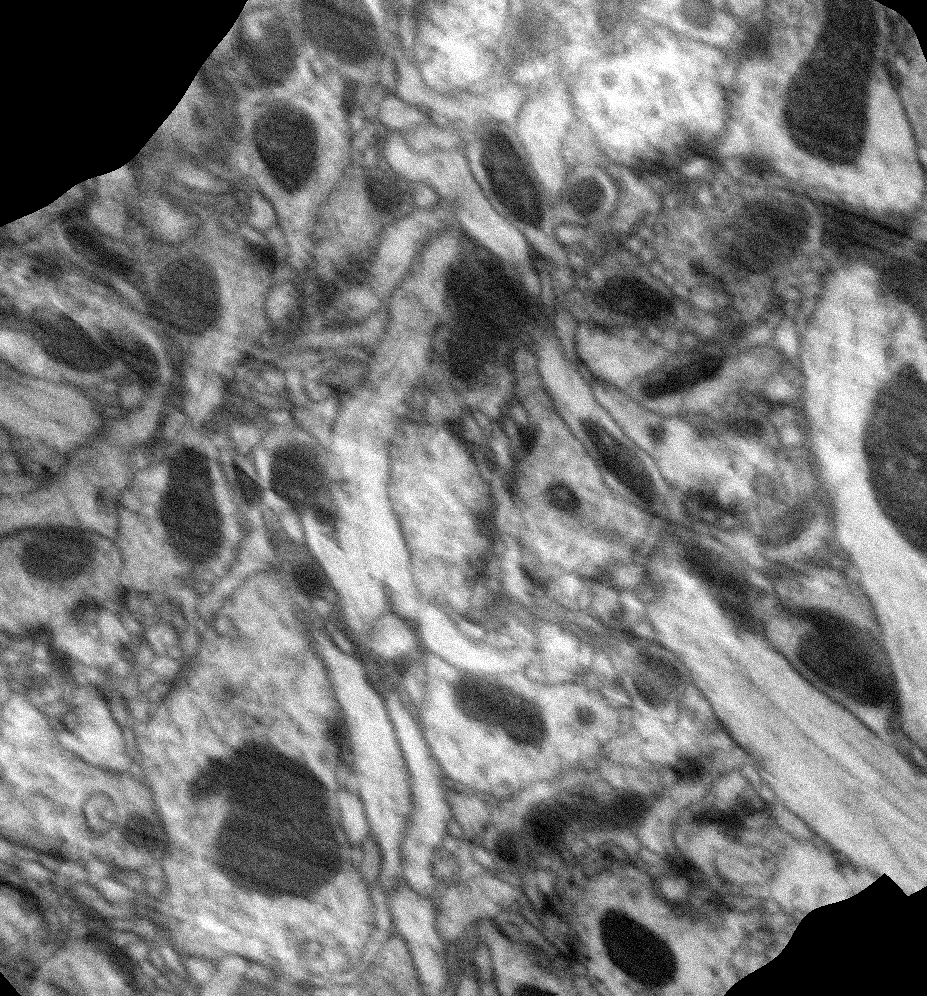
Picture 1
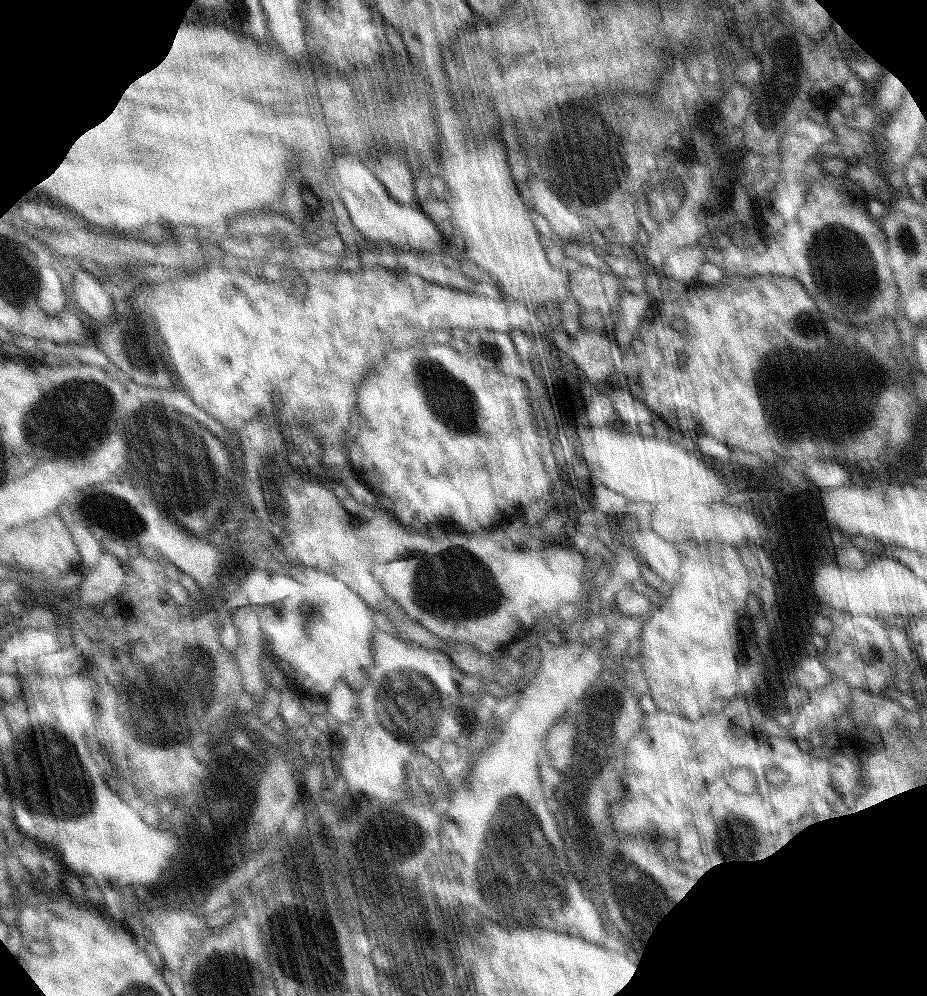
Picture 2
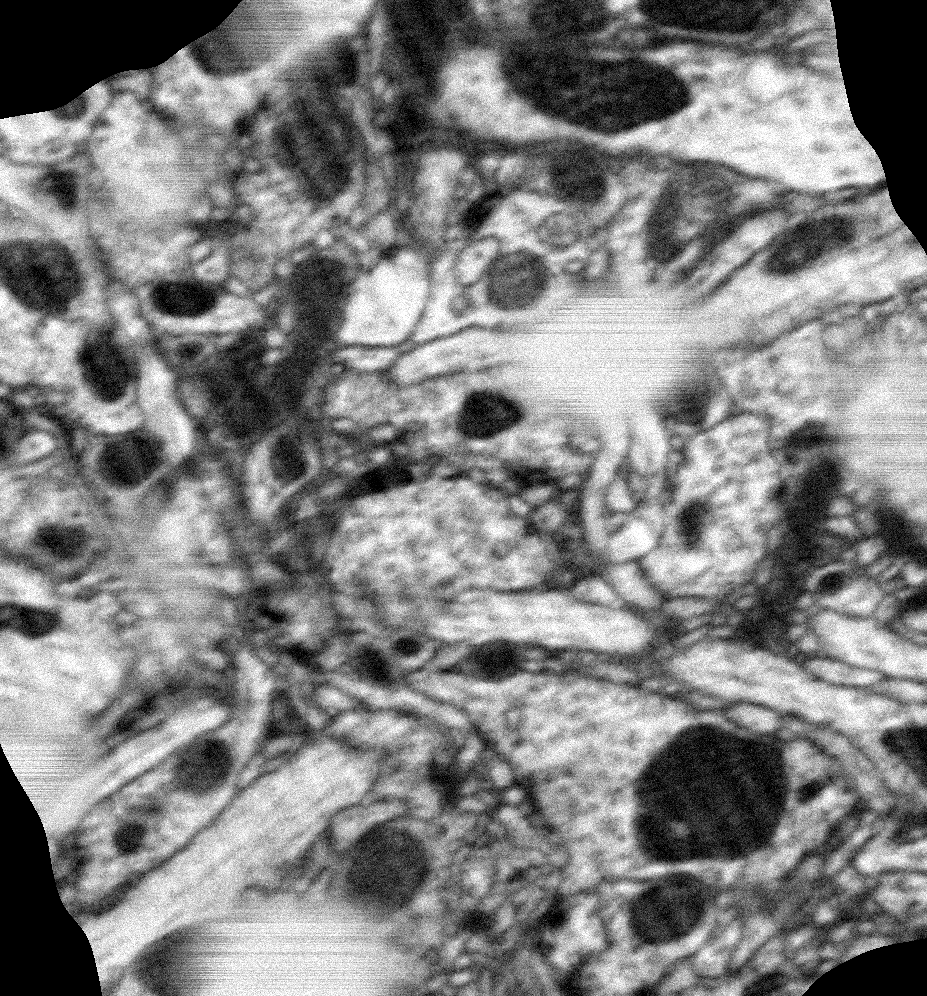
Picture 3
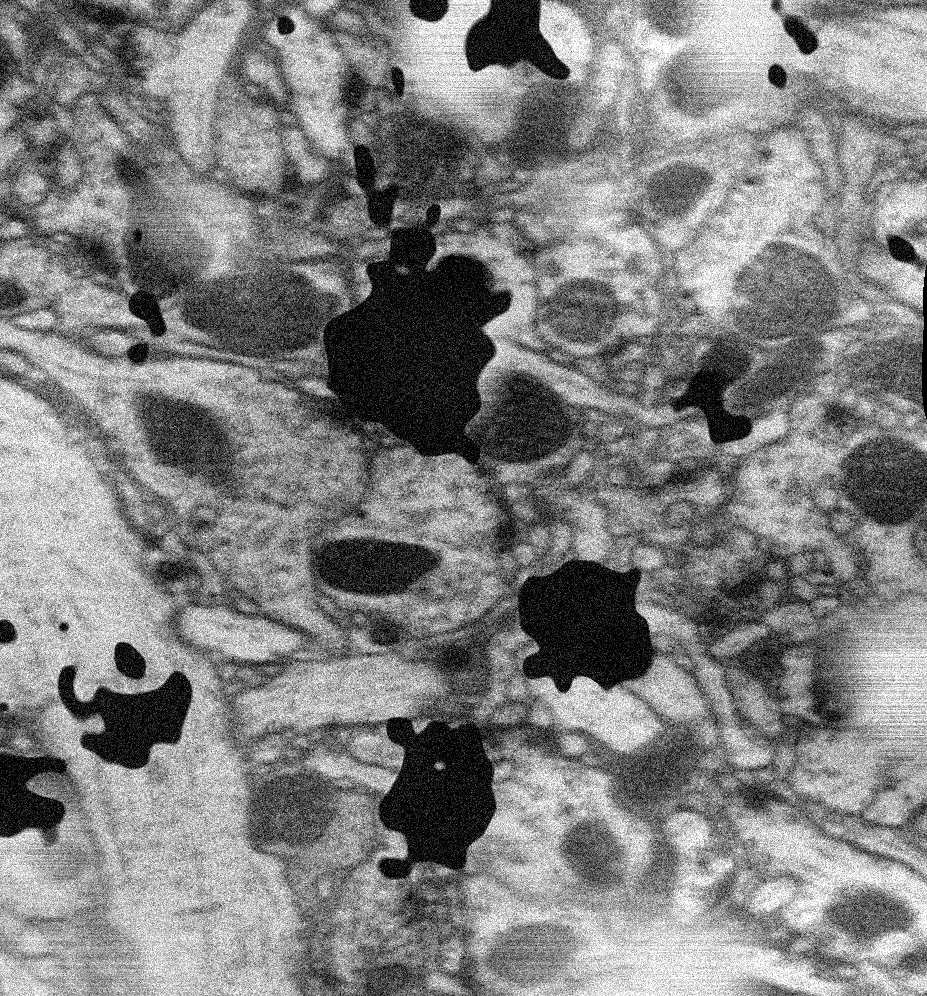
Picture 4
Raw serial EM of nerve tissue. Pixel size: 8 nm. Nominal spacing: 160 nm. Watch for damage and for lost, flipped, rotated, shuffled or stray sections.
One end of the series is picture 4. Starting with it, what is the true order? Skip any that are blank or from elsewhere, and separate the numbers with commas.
4, 2, 3, 1

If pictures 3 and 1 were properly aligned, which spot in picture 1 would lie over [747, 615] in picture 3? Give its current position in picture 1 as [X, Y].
[443, 793]

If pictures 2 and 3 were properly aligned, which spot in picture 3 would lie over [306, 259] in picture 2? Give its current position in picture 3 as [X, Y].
[213, 624]

